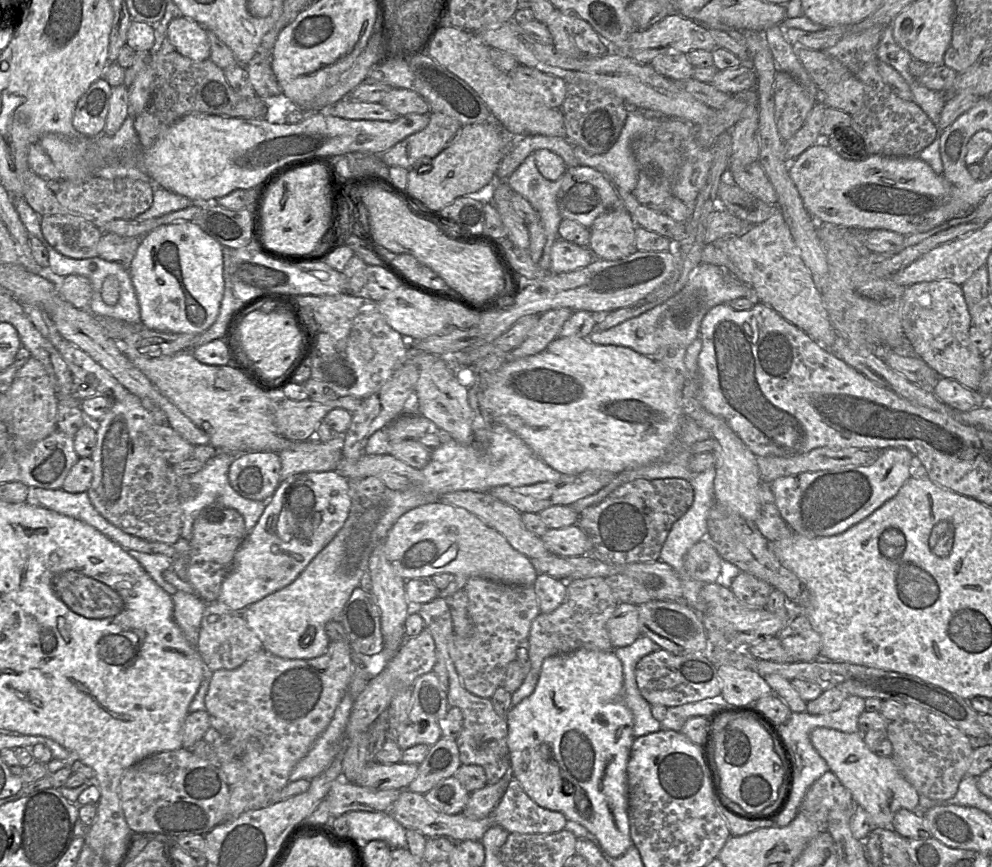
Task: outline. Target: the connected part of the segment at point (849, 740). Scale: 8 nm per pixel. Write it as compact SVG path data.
M826 727L810 732L810 740L819 755L852 794L854 802L862 806L870 817L870 831L892 829L895 813L900 809L920 812L920 794L900 773L892 757L879 757L864 742L861 732L845 733Z

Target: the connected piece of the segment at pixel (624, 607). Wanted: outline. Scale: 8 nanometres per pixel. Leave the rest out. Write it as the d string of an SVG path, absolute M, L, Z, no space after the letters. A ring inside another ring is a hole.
M619 603L606 623L613 648L631 645L641 636L638 621L638 605Z

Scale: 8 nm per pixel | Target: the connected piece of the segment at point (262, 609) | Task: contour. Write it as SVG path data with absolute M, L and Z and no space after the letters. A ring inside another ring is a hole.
M501 423L492 425L487 446L461 444L454 439L444 438L439 447L431 450L430 461L421 469L421 481L418 484L403 491L386 488L381 494L365 499L356 499L354 496L350 514L332 541L316 555L293 583L245 608L246 619L262 641L266 652L283 659L307 660L320 657L326 653L331 642L325 631L326 624L340 619L352 592L360 587L361 578L368 571L373 550L383 543L389 530L403 514L418 506L439 501L441 496L451 492L489 492L491 488L503 485L518 487L556 481L562 475L537 457L518 435Z

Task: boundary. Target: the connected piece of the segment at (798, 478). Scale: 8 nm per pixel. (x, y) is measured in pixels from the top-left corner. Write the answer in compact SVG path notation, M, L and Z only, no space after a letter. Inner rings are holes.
M906 448L879 452L870 464L784 476L770 483L776 506L792 532L808 538L833 536L859 523L893 498L911 477L913 453Z

